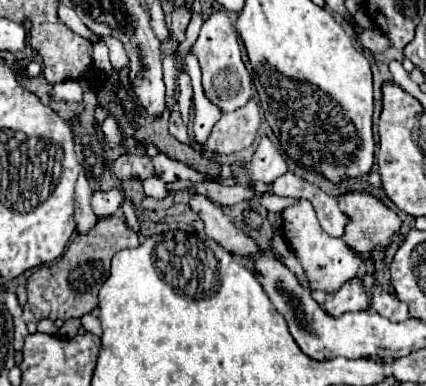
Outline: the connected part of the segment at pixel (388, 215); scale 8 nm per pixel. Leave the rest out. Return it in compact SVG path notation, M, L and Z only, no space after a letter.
M347 193L339 197L339 207L343 213L349 215L349 225L345 227L345 235L343 241L355 249L357 253L361 253L365 259L383 259L383 249L387 243L391 243L391 237L399 231L401 227L401 219L397 217L395 211L387 209L375 195L369 193Z

